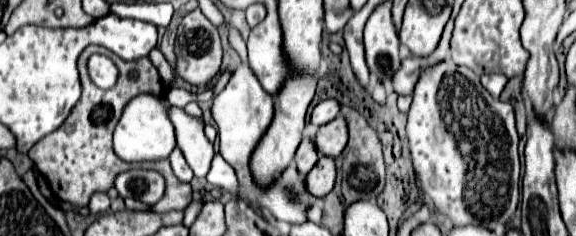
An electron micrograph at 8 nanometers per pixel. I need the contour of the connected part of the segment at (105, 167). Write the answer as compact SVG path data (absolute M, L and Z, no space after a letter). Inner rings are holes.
M89 45L85 47L85 51L79 55L77 59L77 69L79 69L79 79L83 85L83 95L77 101L77 105L73 107L73 111L69 113L69 117L65 119L65 123L49 133L47 137L43 137L39 143L35 143L35 147L31 149L29 157L35 163L35 167L41 171L41 175L45 177L49 189L53 191L53 195L65 203L71 203L75 207L75 211L81 211L83 207L89 205L89 199L93 193L97 191L109 191L113 187L113 179L125 171L134 168L154 169L160 172L164 179L165 173L173 173L169 159L162 159L156 162L145 163L123 163L121 159L115 157L113 153L113 129L123 113L125 103L129 103L135 95L141 93L161 93L161 77L157 73L157 69L153 67L153 63L147 57L141 57L137 61L123 61L119 59L115 53L111 53L109 49L101 47L101 45ZM93 53L101 53L105 57L109 57L117 69L119 69L119 79L115 83L113 89L109 91L101 91L97 85L93 85L93 81L89 79L87 73L87 59ZM129 71L137 71L139 79L137 81L129 81Z

